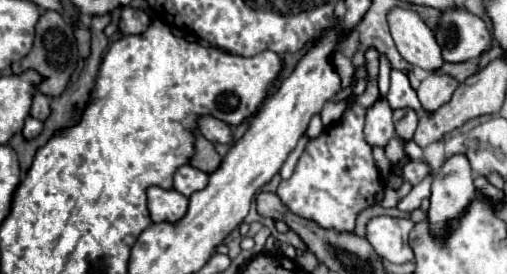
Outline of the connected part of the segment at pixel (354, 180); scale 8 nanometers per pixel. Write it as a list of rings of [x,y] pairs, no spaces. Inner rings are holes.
[[[375,47],[365,51],[365,69],[369,75],[365,93],[345,109],[337,123],[327,127],[319,137],[307,141],[293,175],[287,181],[281,181],[277,187],[277,195],[295,215],[307,217],[325,229],[333,227],[337,231],[353,231],[357,215],[375,203],[375,197],[383,187],[371,147],[363,137],[365,113],[381,97],[377,87],[379,51]]]

